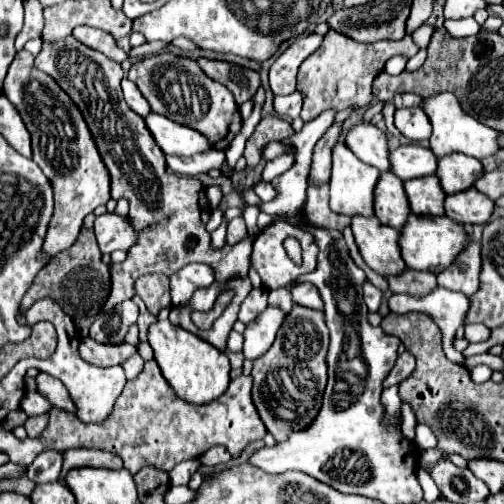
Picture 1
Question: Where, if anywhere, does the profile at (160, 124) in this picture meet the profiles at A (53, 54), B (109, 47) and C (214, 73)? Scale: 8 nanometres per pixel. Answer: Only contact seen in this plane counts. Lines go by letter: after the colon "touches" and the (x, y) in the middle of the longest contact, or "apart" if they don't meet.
A: touches (153, 137)
B: apart
C: apart

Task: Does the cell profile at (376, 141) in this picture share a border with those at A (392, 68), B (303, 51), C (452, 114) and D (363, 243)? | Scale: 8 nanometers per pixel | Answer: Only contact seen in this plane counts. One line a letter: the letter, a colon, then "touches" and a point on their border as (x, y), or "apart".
A: apart
B: apart
C: apart
D: apart

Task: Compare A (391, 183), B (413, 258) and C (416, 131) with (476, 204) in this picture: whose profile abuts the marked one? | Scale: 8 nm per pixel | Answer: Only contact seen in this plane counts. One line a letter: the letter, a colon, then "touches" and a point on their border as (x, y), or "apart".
A: apart
B: touches (454, 220)
C: apart

